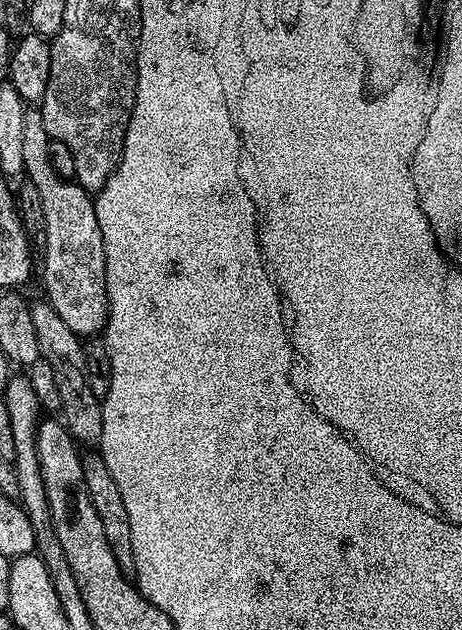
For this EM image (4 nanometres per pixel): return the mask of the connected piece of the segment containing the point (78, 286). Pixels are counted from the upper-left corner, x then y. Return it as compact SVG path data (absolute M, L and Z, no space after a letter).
M38 109L25 110L25 121L22 136L23 174L38 187L42 199L42 214L45 217L44 240L44 291L46 301L62 317L63 323L81 337L96 337L103 332L108 323L108 294L106 293L106 257L102 249L102 233L98 229L96 204L89 192L81 189L80 184L72 179L61 179L56 172L54 161L50 161L50 145L42 113Z

